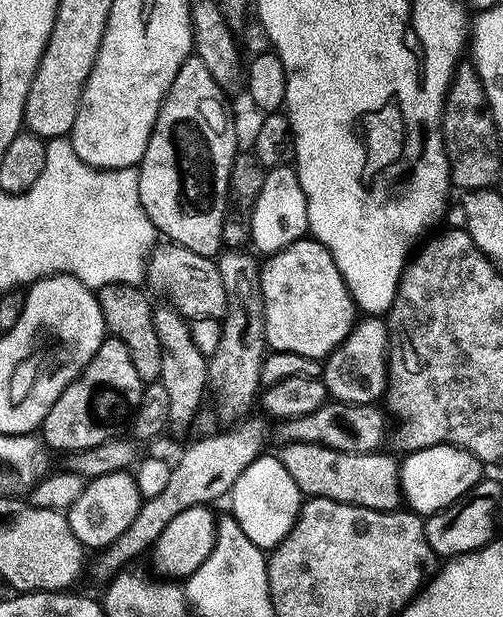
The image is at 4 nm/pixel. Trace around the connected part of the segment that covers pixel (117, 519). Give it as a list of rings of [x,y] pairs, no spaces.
[[[129,470],[117,471],[89,480],[84,493],[80,493],[76,505],[72,505],[69,511],[65,512],[65,516],[72,525],[72,533],[76,533],[83,547],[101,549],[111,547],[126,532],[128,525],[136,521],[136,513],[143,502],[133,474]]]

